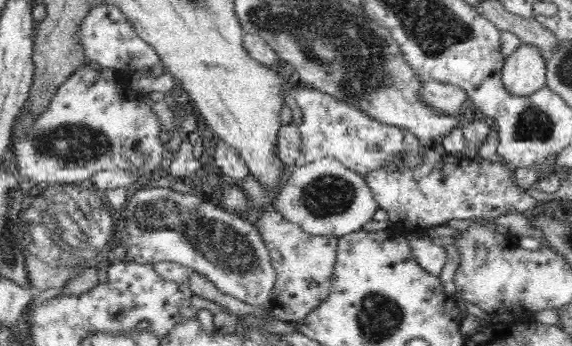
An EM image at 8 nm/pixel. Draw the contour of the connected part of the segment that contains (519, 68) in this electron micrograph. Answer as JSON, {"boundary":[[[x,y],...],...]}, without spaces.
{"boundary":[[[523,43],[505,58],[501,76],[505,88],[515,96],[547,89],[546,62],[541,49]]]}

